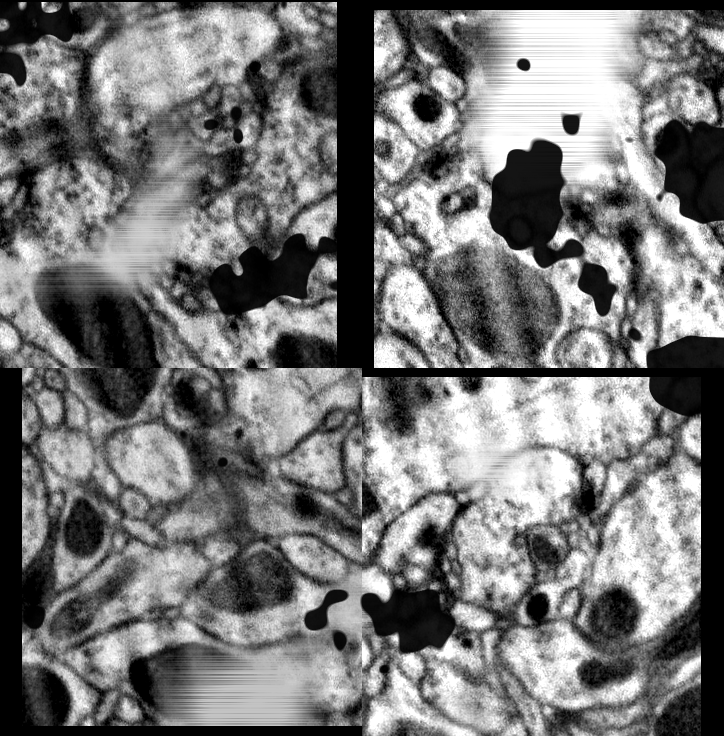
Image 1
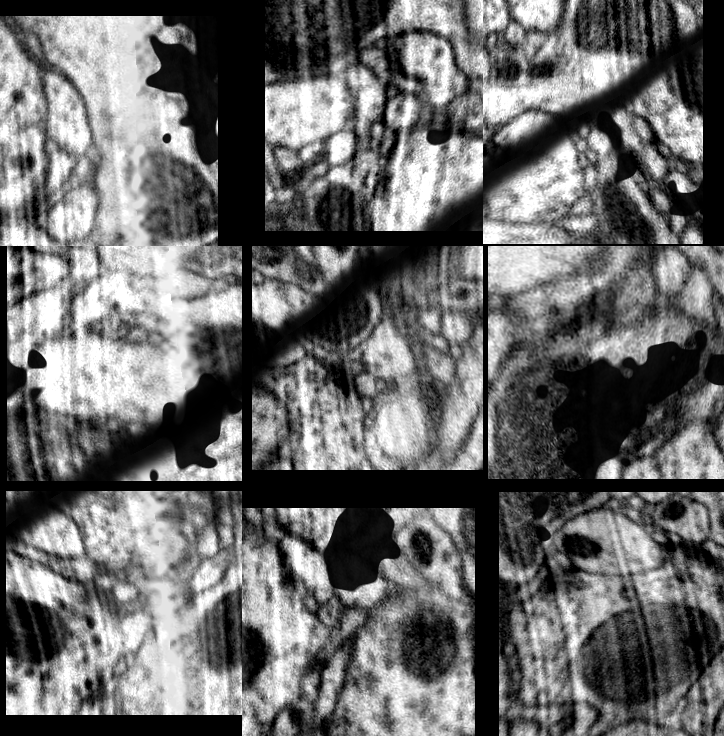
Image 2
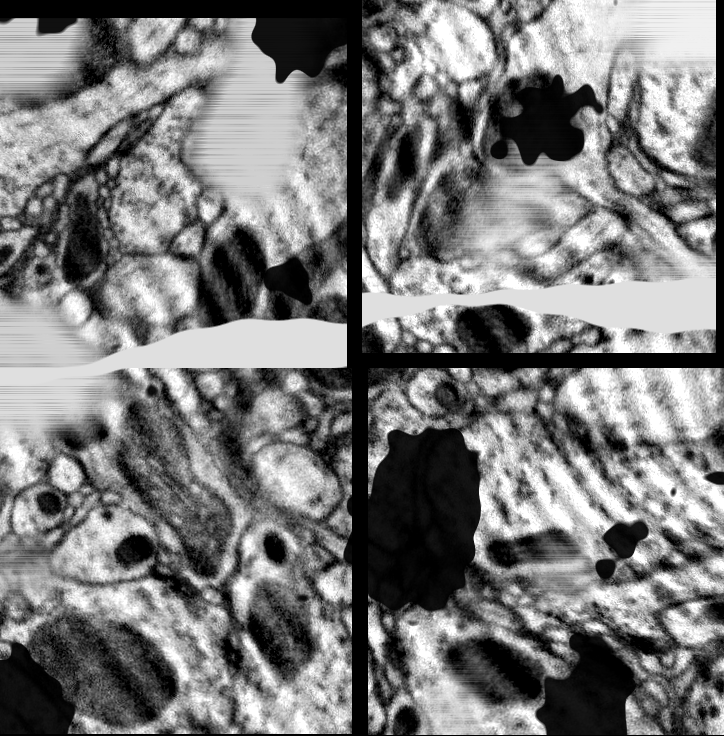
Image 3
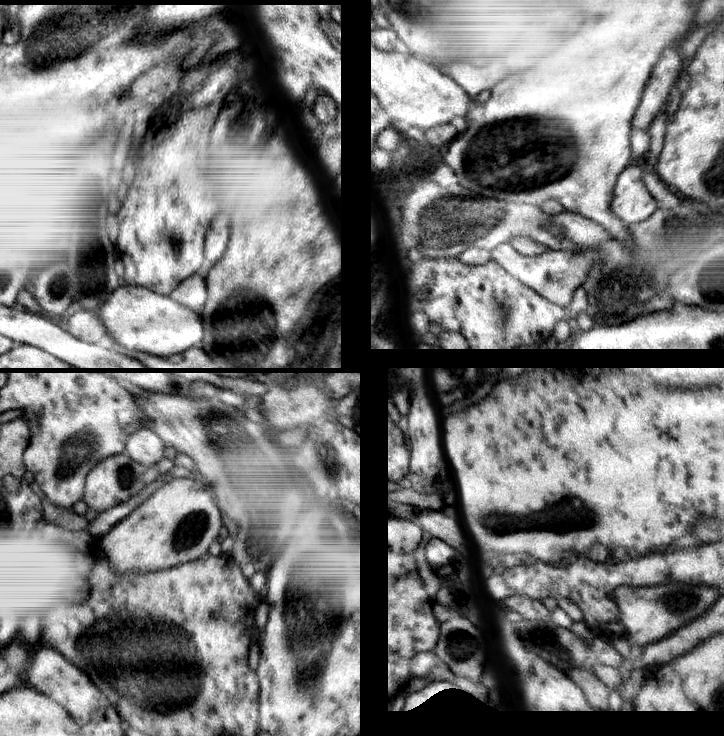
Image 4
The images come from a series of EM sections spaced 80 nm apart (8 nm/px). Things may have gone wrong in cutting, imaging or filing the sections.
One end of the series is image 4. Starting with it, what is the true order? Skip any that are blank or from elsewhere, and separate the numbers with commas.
4, 3, 2, 1

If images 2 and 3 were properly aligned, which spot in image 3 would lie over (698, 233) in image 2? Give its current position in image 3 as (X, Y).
(24, 266)

